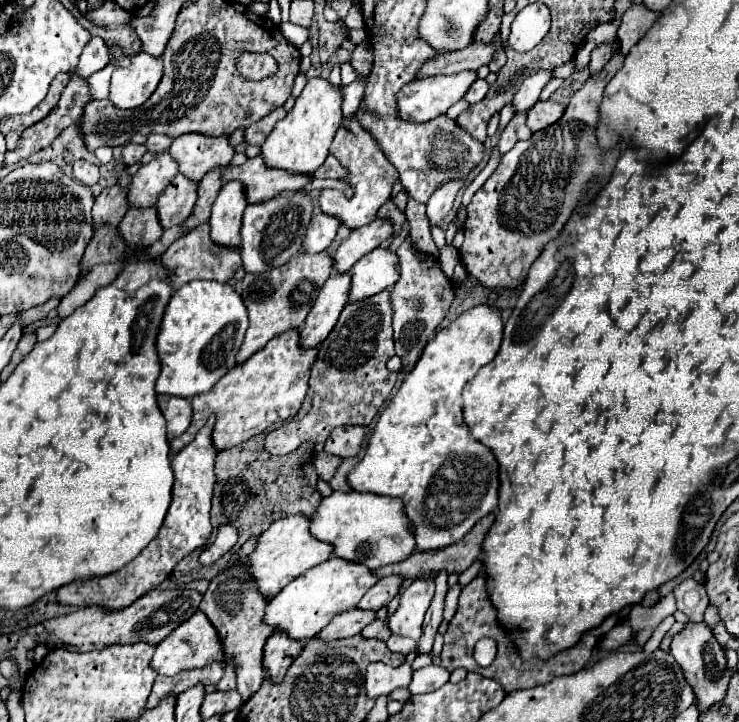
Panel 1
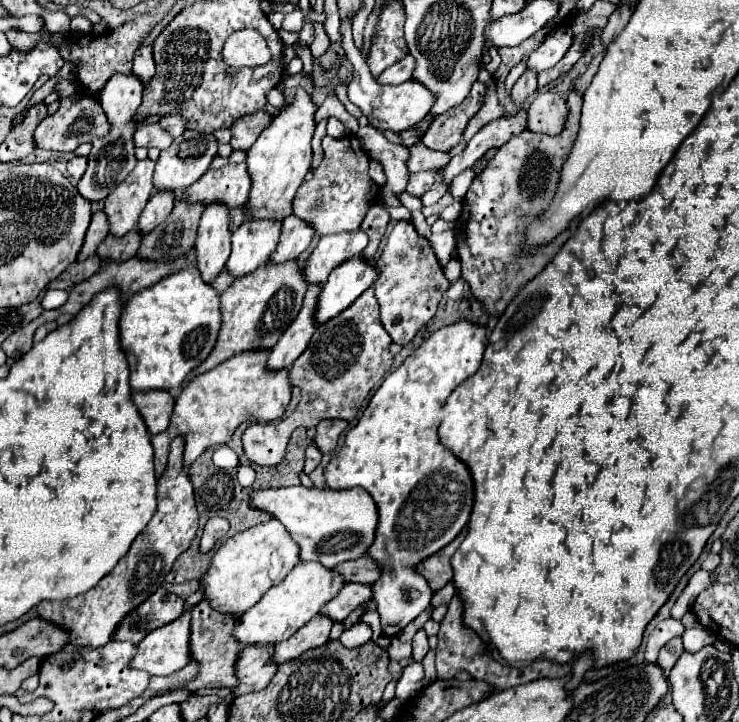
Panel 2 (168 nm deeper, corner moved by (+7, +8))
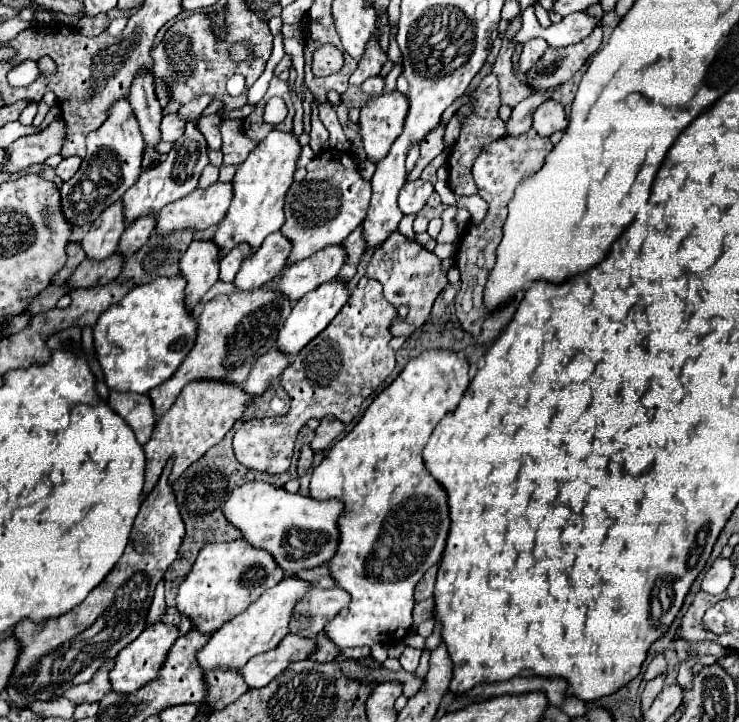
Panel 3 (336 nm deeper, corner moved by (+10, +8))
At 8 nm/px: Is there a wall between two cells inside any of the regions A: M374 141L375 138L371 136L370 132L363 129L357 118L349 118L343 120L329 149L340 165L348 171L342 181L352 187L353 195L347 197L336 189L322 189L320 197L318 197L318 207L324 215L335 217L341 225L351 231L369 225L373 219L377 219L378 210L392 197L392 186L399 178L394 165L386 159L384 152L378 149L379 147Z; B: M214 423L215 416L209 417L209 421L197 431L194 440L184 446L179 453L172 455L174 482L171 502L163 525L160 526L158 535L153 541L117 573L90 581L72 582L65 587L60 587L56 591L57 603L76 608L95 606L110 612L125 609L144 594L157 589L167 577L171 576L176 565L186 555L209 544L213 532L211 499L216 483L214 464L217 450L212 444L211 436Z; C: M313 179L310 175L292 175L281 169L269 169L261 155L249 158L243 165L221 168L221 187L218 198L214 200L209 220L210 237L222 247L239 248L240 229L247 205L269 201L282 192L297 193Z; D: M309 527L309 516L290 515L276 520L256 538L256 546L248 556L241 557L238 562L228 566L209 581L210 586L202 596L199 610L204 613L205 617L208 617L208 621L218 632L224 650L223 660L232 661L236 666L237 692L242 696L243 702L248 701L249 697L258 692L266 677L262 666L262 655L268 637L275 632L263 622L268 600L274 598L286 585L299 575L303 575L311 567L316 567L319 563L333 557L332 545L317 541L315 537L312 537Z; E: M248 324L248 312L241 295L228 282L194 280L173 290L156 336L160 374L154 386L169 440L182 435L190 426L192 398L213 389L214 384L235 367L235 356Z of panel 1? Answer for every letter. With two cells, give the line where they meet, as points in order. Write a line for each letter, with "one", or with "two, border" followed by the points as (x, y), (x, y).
A: one
B: one
C: two, border (223, 184), (229, 180), (237, 180), (241, 184), (245, 199), (249, 203)
D: two, border (247, 556), (243, 567), (246, 577), (252, 581), (255, 588), (267, 600)
E: two, border (157, 394), (164, 393), (181, 396), (190, 400)

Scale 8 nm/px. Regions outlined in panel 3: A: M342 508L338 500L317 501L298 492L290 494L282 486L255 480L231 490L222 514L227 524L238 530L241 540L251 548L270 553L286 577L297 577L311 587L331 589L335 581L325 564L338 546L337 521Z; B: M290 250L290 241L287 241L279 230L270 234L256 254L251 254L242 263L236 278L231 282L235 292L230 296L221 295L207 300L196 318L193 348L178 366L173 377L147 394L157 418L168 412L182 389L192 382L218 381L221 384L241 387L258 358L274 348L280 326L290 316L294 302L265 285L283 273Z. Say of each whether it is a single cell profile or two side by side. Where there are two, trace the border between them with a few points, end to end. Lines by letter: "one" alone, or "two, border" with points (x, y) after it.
A: two, border (324, 564), (302, 569), (292, 575)
B: two, border (264, 287), (250, 290), (235, 290)

